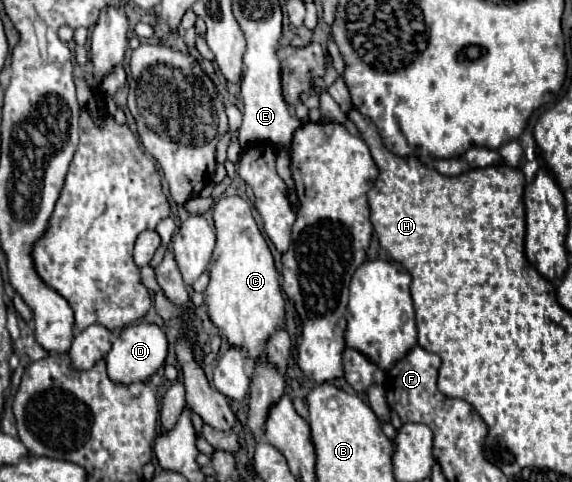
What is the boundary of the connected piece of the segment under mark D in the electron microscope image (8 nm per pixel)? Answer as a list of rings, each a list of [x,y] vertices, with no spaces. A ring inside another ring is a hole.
[[[150,323],[128,325],[120,331],[110,353],[106,355],[108,377],[114,383],[120,383],[120,385],[130,385],[130,383],[136,383],[136,381],[144,383],[164,365],[166,353],[168,353],[168,341],[166,341],[164,331],[158,325],[150,325]]]

